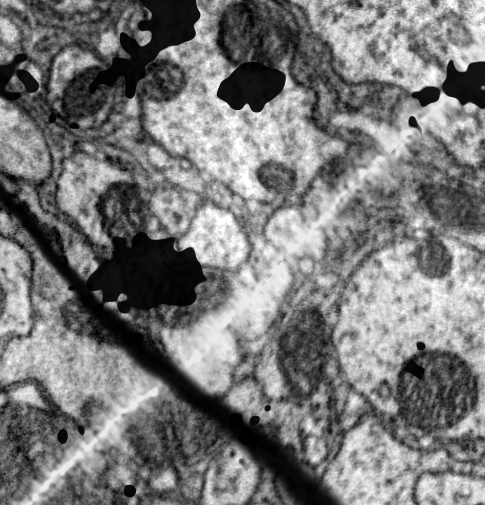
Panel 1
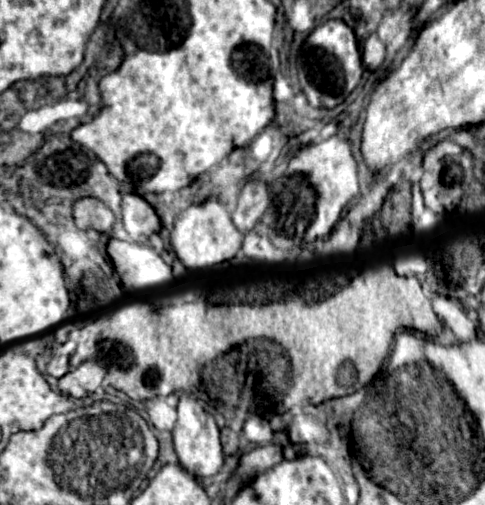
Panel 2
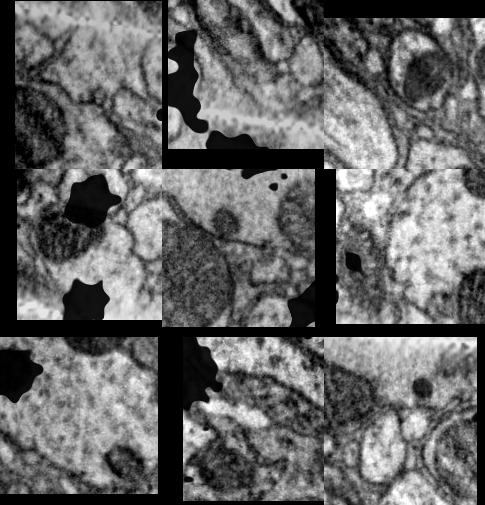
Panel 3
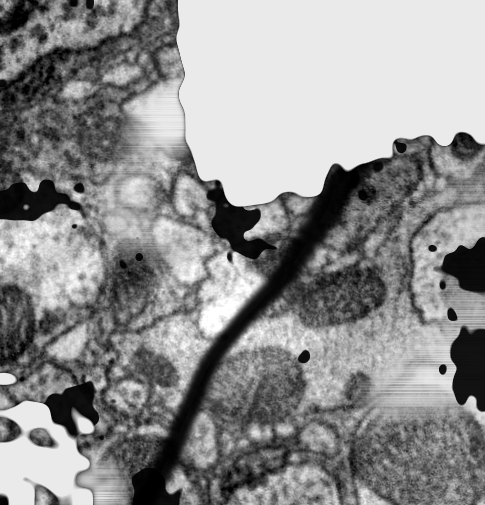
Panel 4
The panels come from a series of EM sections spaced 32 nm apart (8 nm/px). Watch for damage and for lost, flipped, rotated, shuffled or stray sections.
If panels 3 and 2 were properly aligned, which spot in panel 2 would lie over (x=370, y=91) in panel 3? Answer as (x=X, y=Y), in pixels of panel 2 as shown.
(x=380, y=83)

